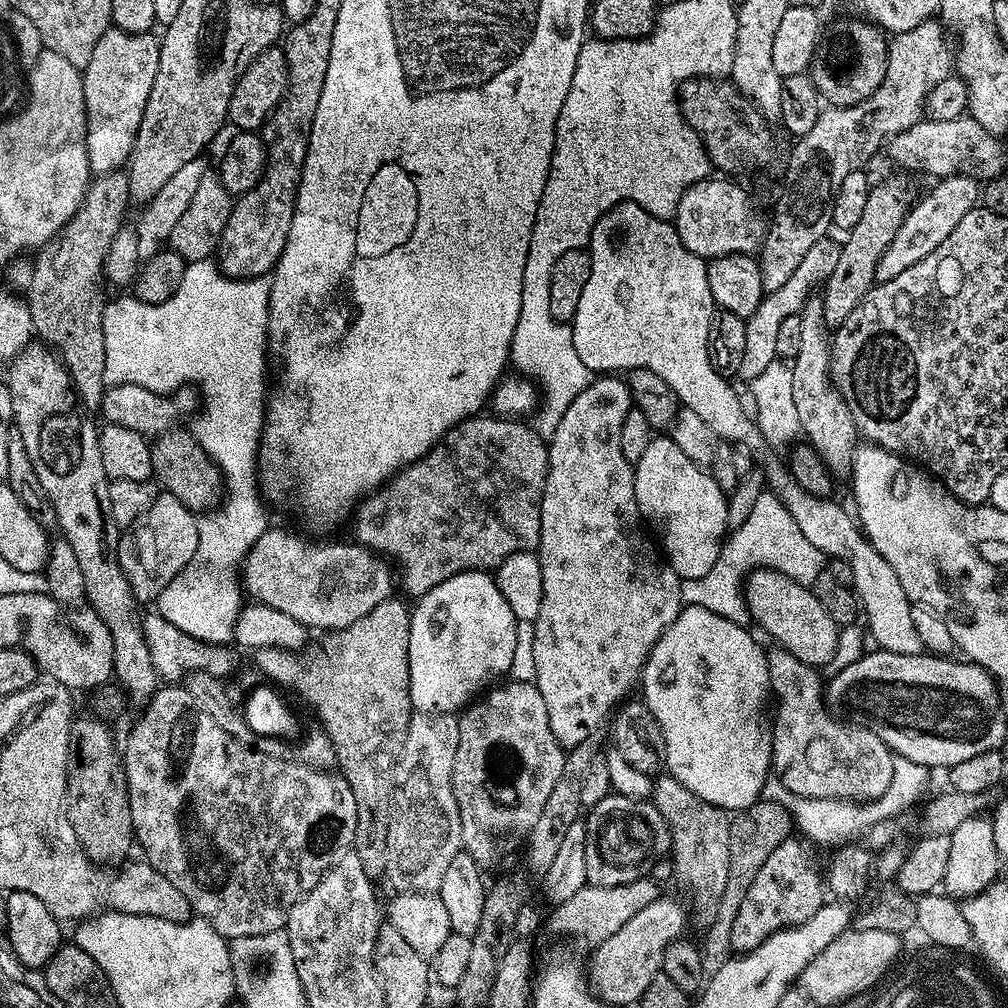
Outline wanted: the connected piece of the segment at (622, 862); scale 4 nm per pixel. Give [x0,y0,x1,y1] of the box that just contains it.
[583,794,672,886]

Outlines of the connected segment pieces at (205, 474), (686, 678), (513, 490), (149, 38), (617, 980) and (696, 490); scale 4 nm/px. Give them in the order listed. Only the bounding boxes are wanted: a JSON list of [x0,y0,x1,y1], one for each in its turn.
[[151,427,226,514],[638,604,772,814],[354,414,548,598],[82,26,160,176],[586,894,686,1006],[634,436,728,580]]

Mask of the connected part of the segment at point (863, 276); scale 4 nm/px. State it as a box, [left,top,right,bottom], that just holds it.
[822,176,913,330]

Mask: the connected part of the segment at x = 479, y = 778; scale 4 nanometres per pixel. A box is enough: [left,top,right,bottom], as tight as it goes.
[451,682,566,866]

